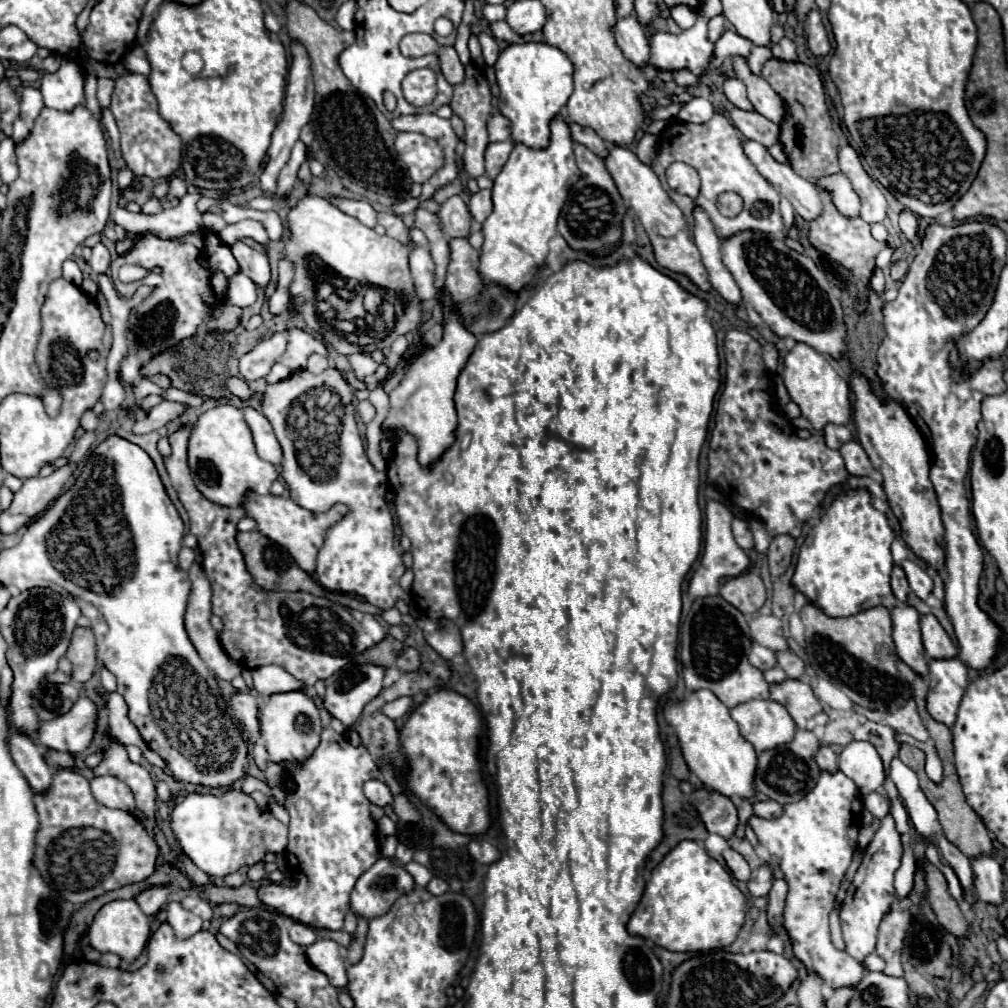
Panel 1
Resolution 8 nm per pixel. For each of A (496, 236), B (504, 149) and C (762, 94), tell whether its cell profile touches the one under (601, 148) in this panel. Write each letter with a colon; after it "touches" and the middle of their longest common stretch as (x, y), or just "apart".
A: touches (570, 132)
B: apart
C: apart

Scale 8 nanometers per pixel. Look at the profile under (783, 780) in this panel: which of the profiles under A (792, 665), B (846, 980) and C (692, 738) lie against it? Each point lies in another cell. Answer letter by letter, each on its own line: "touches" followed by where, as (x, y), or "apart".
A: apart
B: touches (806, 794)
C: touches (754, 775)

